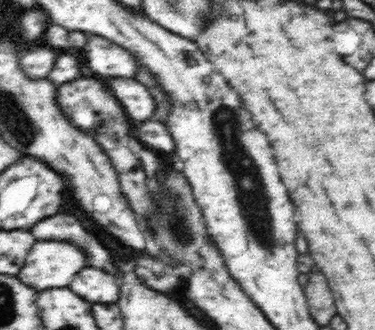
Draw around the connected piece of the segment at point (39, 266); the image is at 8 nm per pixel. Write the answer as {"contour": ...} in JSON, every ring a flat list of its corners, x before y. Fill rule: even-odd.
{"contour":[[38,240,27,252,17,278,38,293,69,287,76,272,87,266,85,252,67,240]]}

